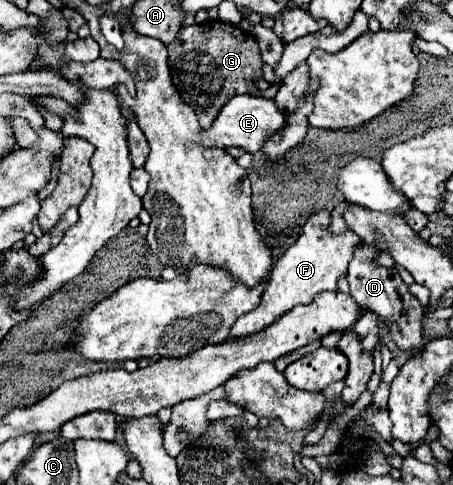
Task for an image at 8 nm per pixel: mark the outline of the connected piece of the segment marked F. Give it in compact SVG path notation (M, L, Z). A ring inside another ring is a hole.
M321 210L307 220L297 242L289 250L285 250L281 258L275 260L261 304L253 312L237 318L233 330L229 332L229 338L245 338L255 332L261 332L267 326L271 326L275 320L279 320L283 314L287 314L291 308L295 308L297 304L313 302L313 298L323 290L337 290L337 280L339 276L347 274L347 264L353 258L353 250L361 242L361 238L351 230L347 230L341 236L329 234L327 232L329 220L331 216L327 210Z

